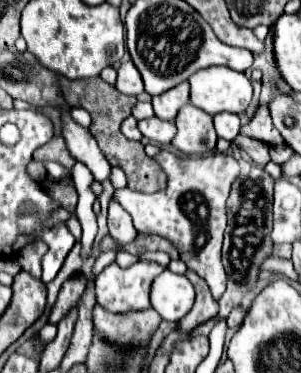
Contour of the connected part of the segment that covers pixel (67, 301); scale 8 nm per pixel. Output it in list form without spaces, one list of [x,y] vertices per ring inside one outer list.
[[[77,273],[73,275],[71,279],[67,279],[59,291],[59,297],[57,297],[57,303],[53,305],[51,309],[51,315],[49,315],[49,321],[51,323],[59,323],[67,311],[79,301],[79,297],[83,295],[85,291],[85,285],[87,285],[87,279],[83,273]]]

